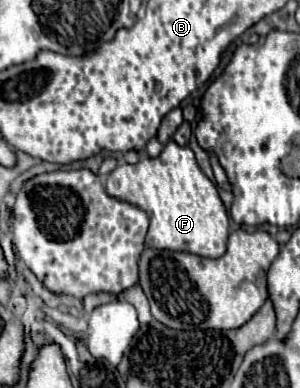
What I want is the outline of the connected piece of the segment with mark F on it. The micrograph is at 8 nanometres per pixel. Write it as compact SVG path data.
M169 140L157 158L141 158L137 164L117 166L109 174L105 188L107 188L109 196L141 208L149 216L151 228L149 228L147 240L145 240L145 244L149 248L179 250L179 252L189 252L189 254L203 256L203 258L221 258L225 254L227 234L229 234L229 216L219 198L215 184L199 170L193 150L189 146L179 146L177 142Z

